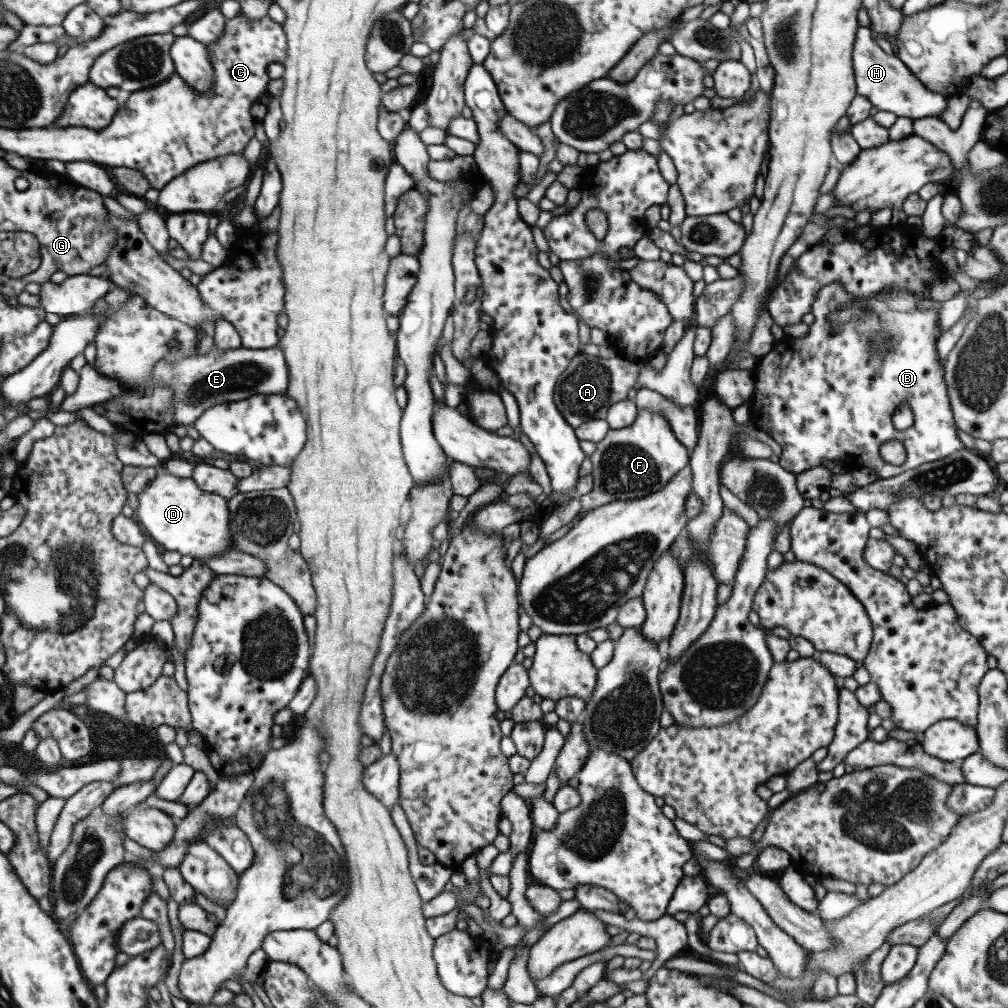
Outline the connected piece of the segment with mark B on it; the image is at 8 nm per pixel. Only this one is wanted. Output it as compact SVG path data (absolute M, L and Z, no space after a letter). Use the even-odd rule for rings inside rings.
M834 282L834 284L828 284L828 286L822 286L817 292L816 300L812 303L811 313L815 316L814 322L809 325L809 330L804 337L791 337L785 335L779 341L775 341L773 349L758 359L758 363L754 368L754 394L750 397L748 408L750 408L750 422L756 430L765 432L774 440L778 442L782 447L782 454L779 457L778 463L780 463L788 472L800 474L805 470L810 470L816 466L822 466L822 462L826 460L835 460L844 470L848 473L854 472L854 470L860 470L860 468L872 468L875 474L880 479L892 478L898 476L902 472L912 470L921 464L927 462L936 462L941 458L946 458L950 454L954 454L959 450L964 450L966 447L960 441L958 435L956 435L957 426L953 418L952 408L950 408L950 397L947 393L947 386L944 380L944 365L939 359L937 350L937 340L941 335L941 330L938 326L938 313L942 303L934 301L933 299L921 299L914 293L908 291L897 291L894 287L883 288L880 292L875 294L876 297L871 299L863 299L862 297L855 297L849 292L844 290L840 282ZM851 302L859 302L861 306L865 306L865 313L859 315L854 313L846 322L839 322L837 328L831 325L829 316L839 310L843 310L847 304ZM899 404L907 404L910 406L910 411L914 413L913 424L906 430L897 429L892 421L892 415L896 411L896 406ZM887 440L899 440L904 444L907 449L906 461L902 465L892 465L882 459L879 453L880 445Z

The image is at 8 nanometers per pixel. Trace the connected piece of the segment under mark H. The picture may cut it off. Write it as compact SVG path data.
M859 27L853 44L853 69L857 94L865 96L880 111L893 112L898 117L936 117L946 108L948 97L928 90L912 71L889 50L886 41L891 42L885 32L875 35L870 27Z

